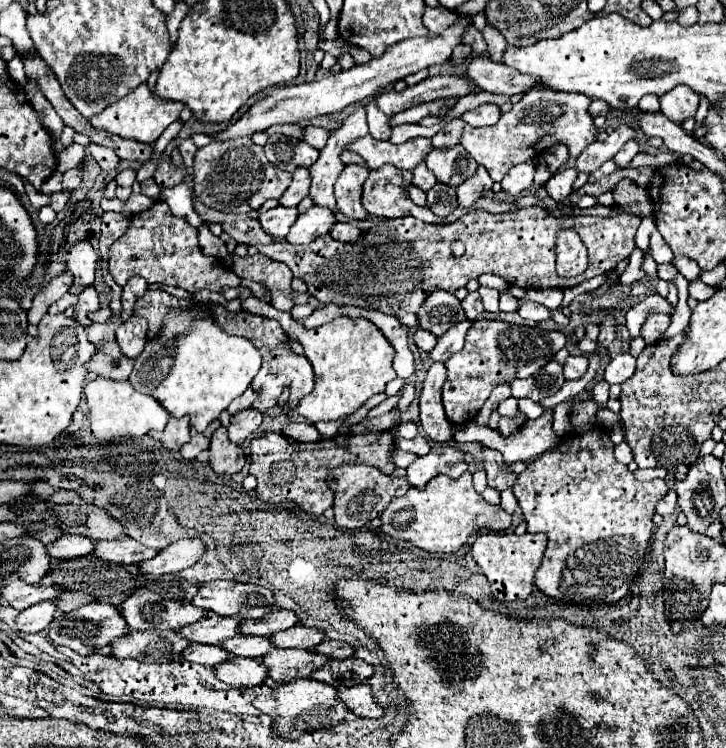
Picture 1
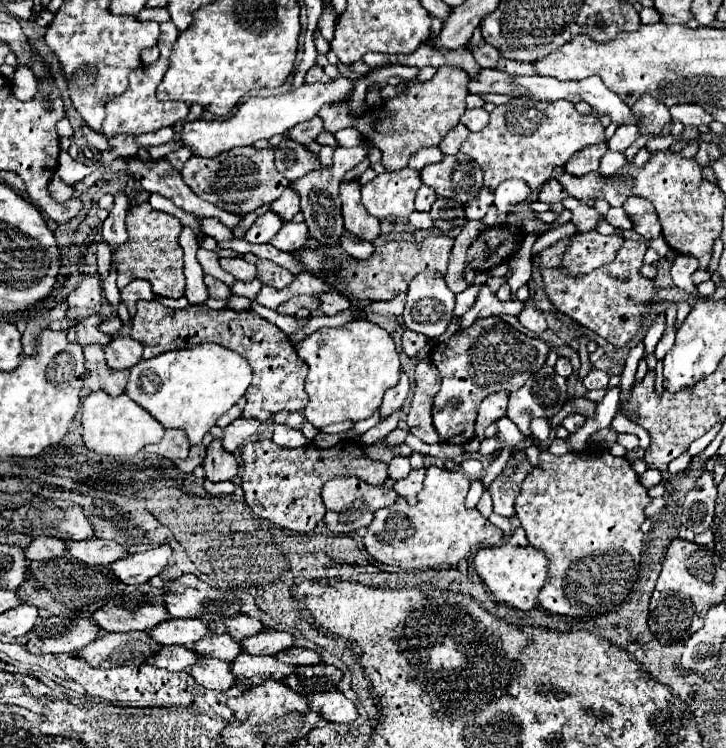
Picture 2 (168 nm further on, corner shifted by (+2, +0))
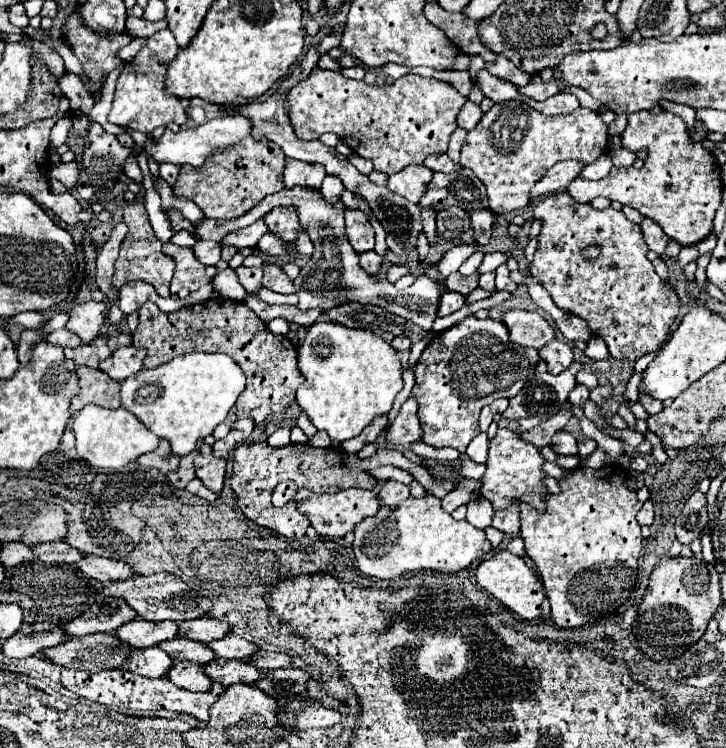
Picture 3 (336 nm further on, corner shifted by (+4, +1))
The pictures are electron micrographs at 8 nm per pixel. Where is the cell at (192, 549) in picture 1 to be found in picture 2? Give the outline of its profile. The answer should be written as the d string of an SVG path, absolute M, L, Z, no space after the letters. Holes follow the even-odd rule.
M163 544L163 546L157 546L143 554L129 554L125 558L117 560L117 564L111 564L109 568L121 582L139 586L139 584L151 580L153 576L159 576L167 568L171 554L173 554L173 550L167 544Z

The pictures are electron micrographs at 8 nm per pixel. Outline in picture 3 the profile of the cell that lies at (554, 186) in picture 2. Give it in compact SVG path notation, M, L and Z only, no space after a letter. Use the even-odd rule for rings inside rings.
M569 193L545 197L539 205L535 205L533 213L534 218L541 221L541 233L535 259L529 271L549 291L555 305L563 311L569 311L585 319L589 329L607 343L611 357L619 361L633 363L647 353L657 353L671 337L669 329L679 315L679 299L673 287L655 273L651 261L645 257L649 249L643 241L639 225L631 223L621 211L613 207L597 211L591 205L575 203L575 199ZM587 245L597 245L601 249L599 257L585 259L581 252Z

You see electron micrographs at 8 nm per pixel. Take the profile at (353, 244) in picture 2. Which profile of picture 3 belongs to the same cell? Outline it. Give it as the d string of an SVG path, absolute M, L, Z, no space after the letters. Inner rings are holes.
M369 251L367 255L359 255L361 259L361 267L369 273L369 275L377 275L381 271L383 265L383 257L379 257L375 251Z

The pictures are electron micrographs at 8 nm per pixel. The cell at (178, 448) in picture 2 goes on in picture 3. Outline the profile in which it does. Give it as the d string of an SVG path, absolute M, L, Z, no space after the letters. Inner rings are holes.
M159 443L159 447L147 455L141 455L137 459L137 463L145 465L145 467L155 467L161 473L169 473L175 471L179 465L179 459L175 459L175 455L171 455L171 447L167 447L167 443Z

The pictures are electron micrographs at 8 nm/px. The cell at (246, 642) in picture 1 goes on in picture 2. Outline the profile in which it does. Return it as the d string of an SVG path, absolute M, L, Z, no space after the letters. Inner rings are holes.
M213 634L213 636L205 636L205 640L199 640L197 644L193 644L191 650L195 650L199 656L233 662L241 654L241 642L231 638L229 634L223 634L223 636Z

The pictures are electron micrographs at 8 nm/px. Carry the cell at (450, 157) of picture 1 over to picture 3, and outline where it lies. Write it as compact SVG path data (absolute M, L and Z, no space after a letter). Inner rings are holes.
M463 167L461 171L451 173L451 175L435 173L431 183L427 185L427 191L421 197L419 205L423 209L433 207L435 211L441 211L441 209L453 207L453 205L461 207L465 211L475 211L475 209L491 211L483 183L467 167Z

